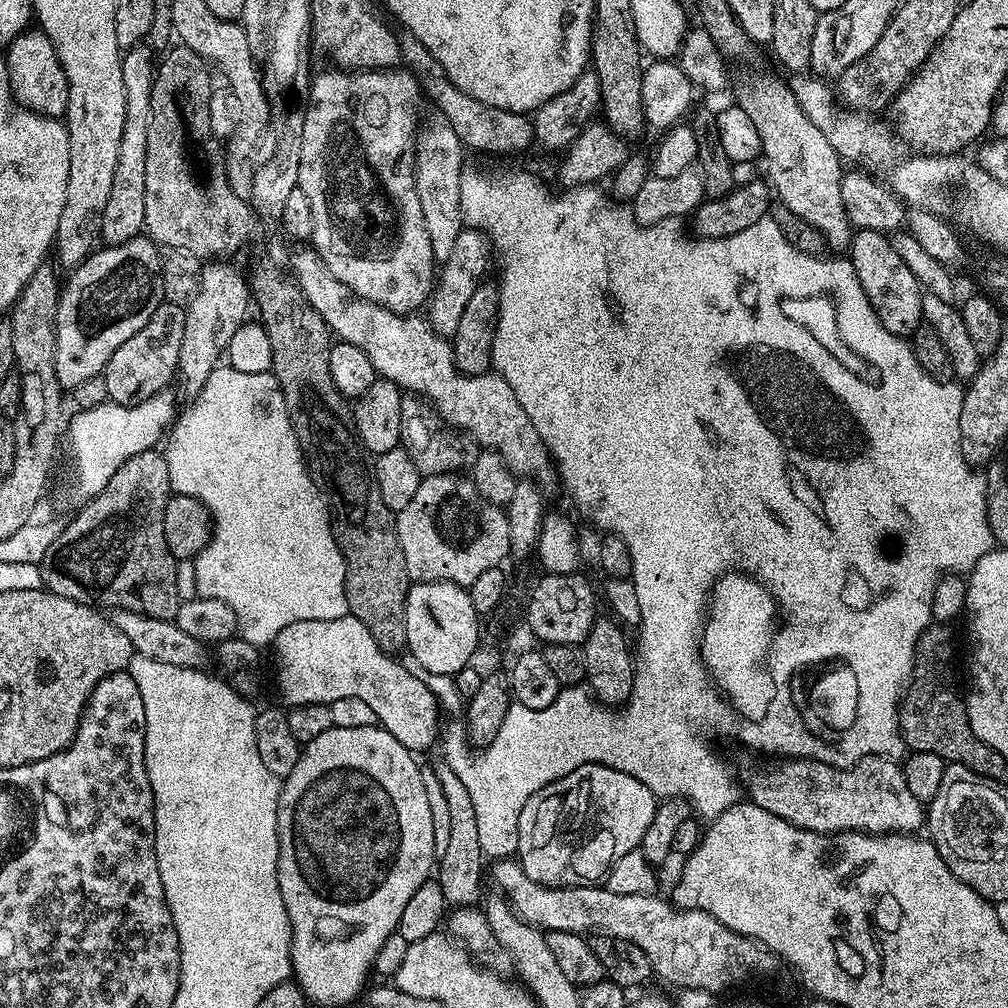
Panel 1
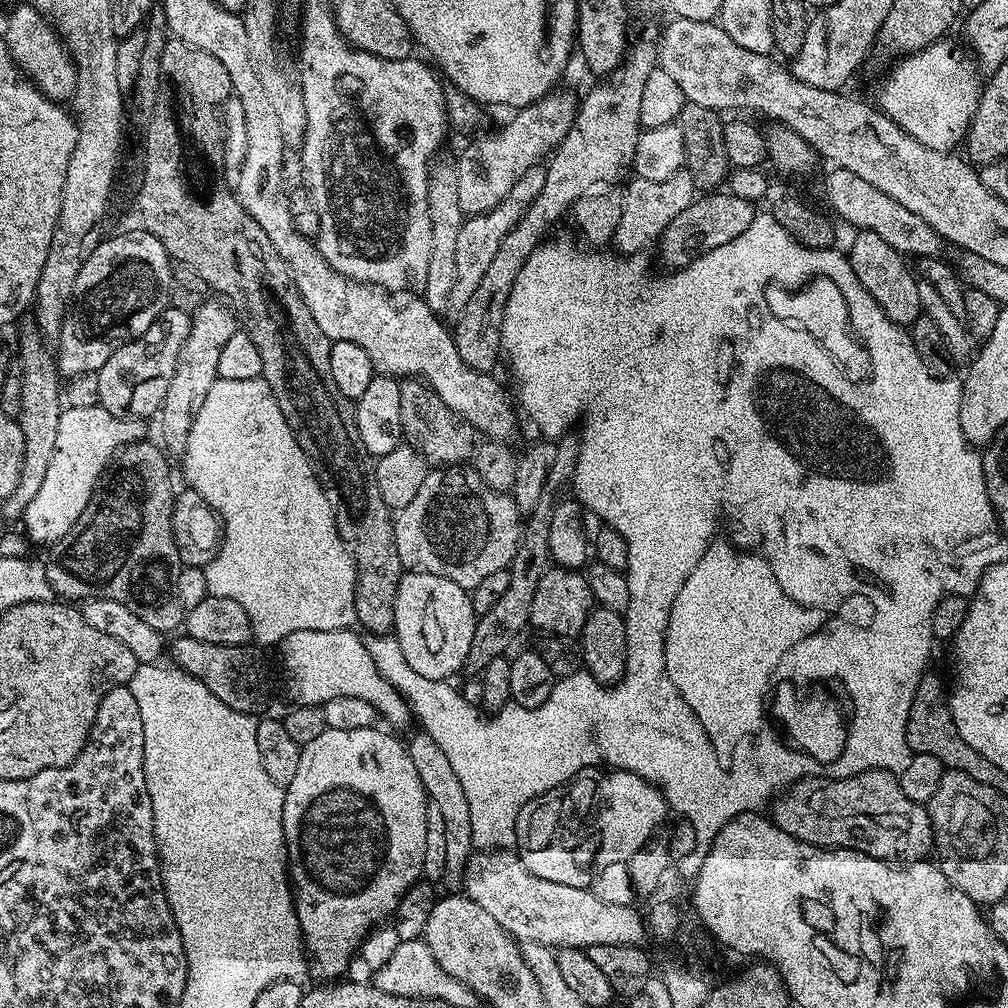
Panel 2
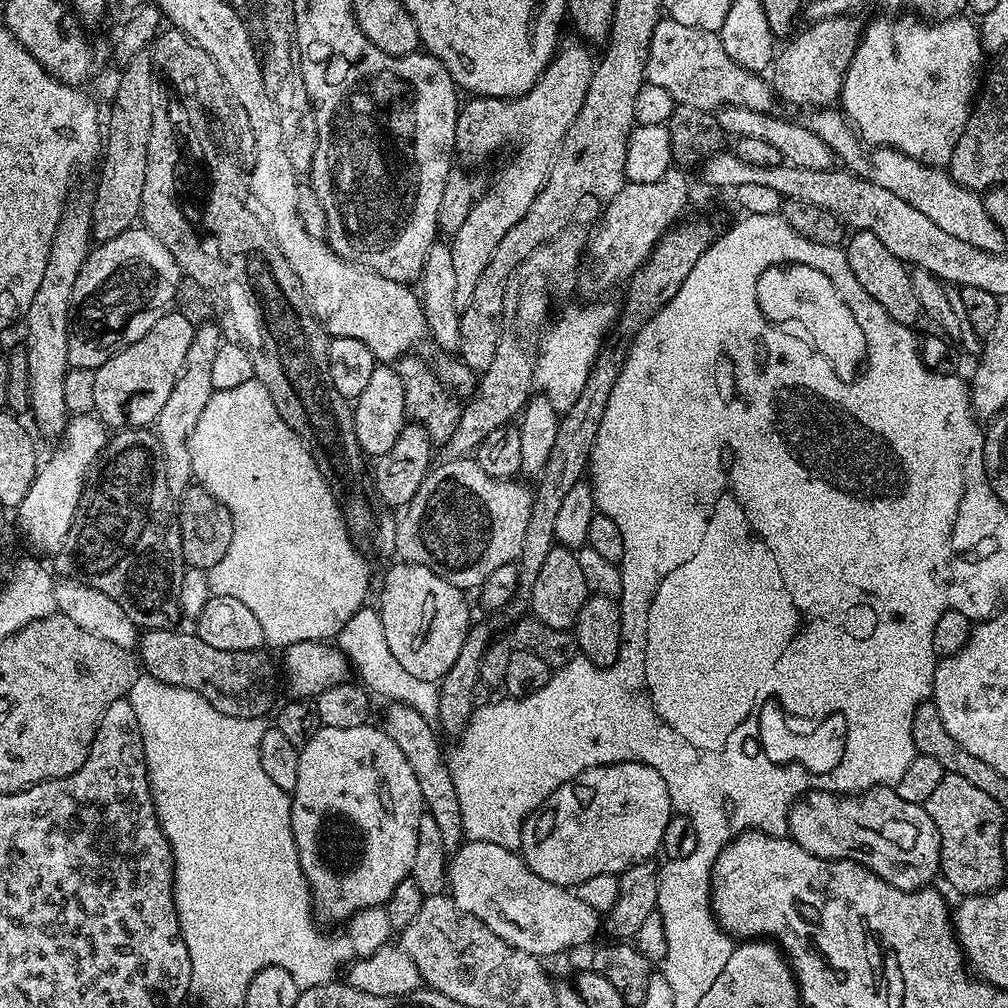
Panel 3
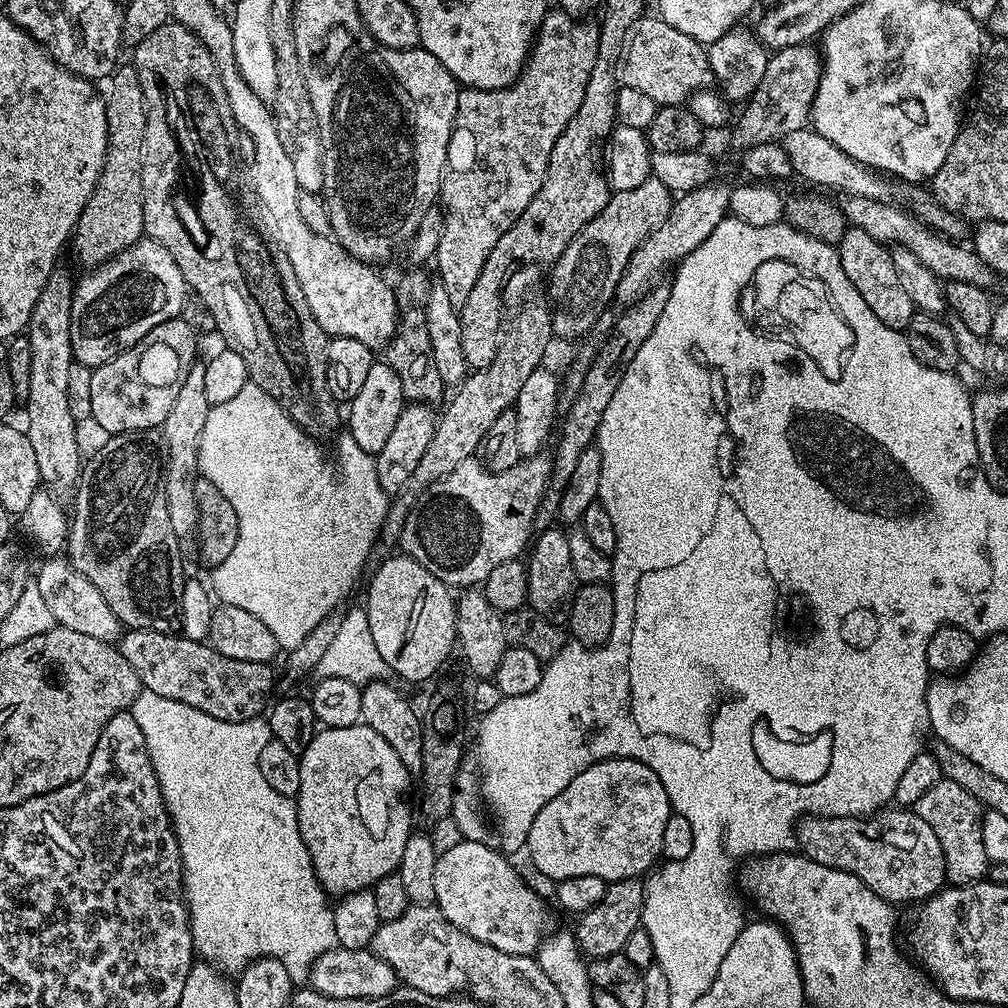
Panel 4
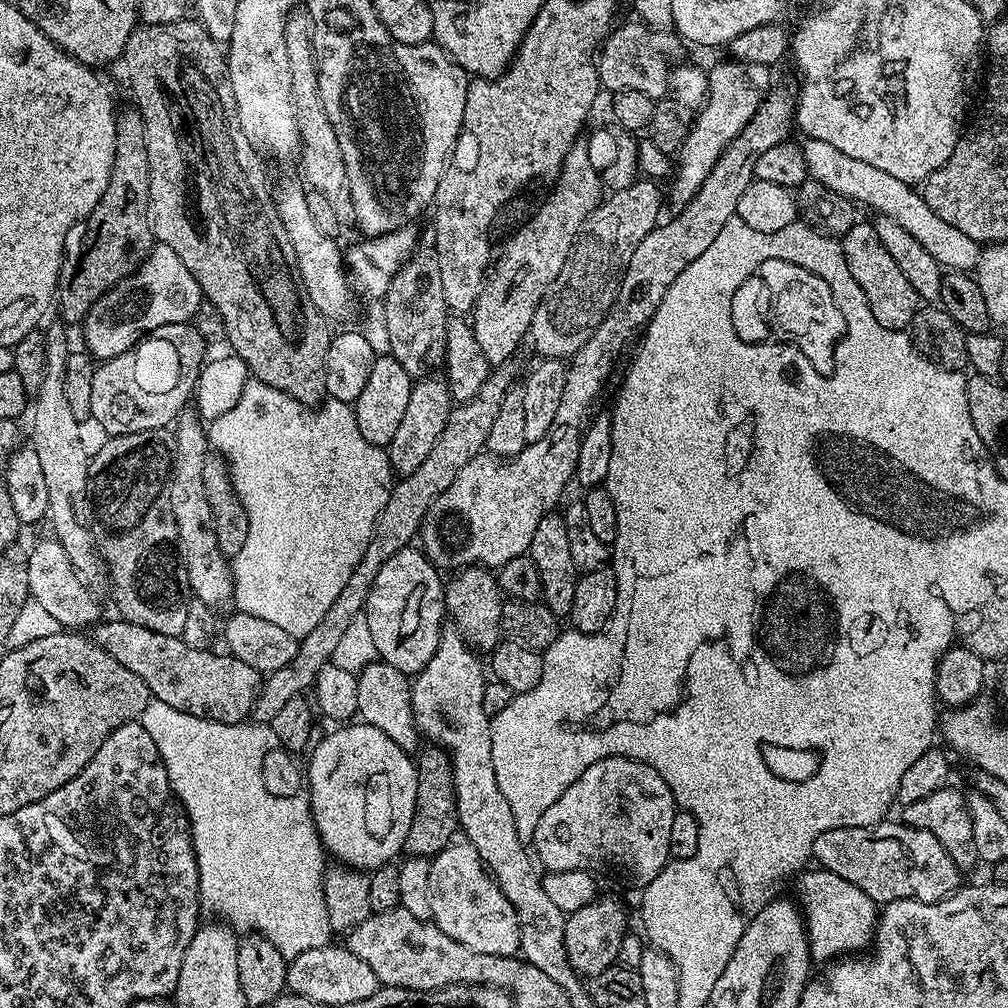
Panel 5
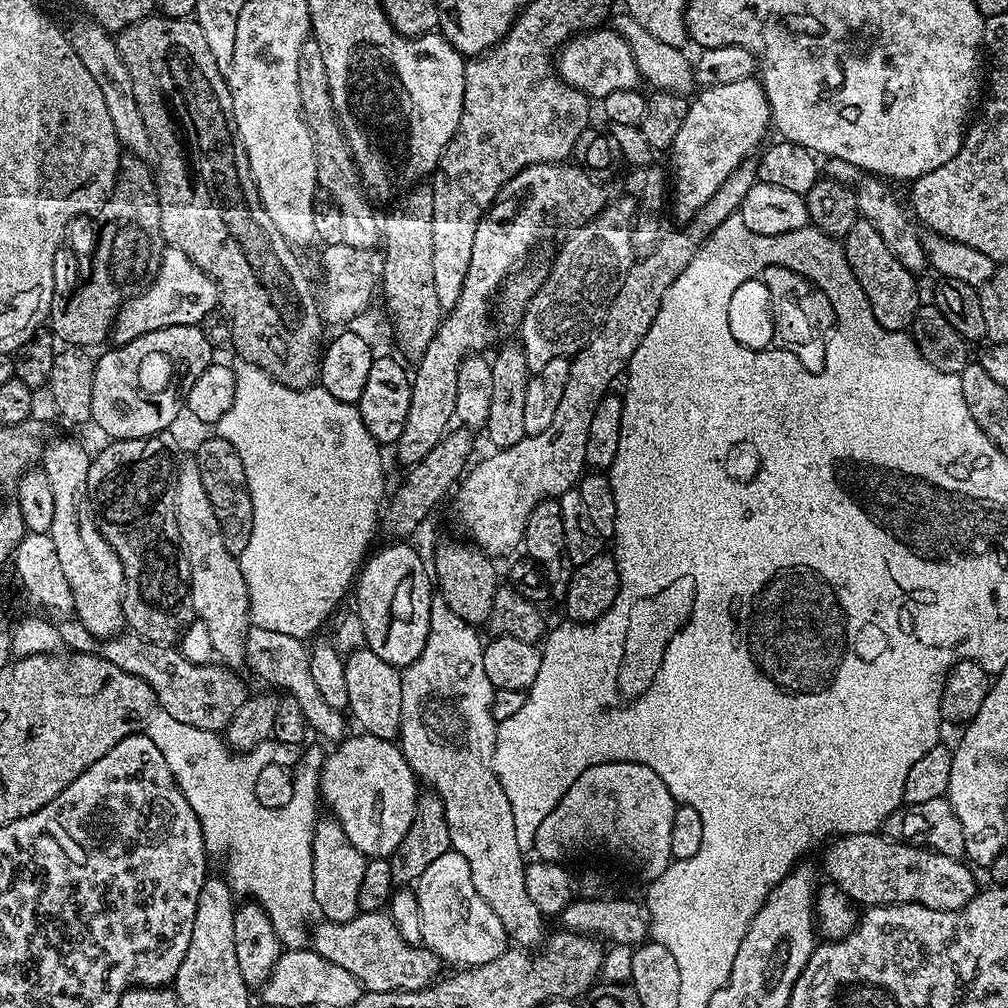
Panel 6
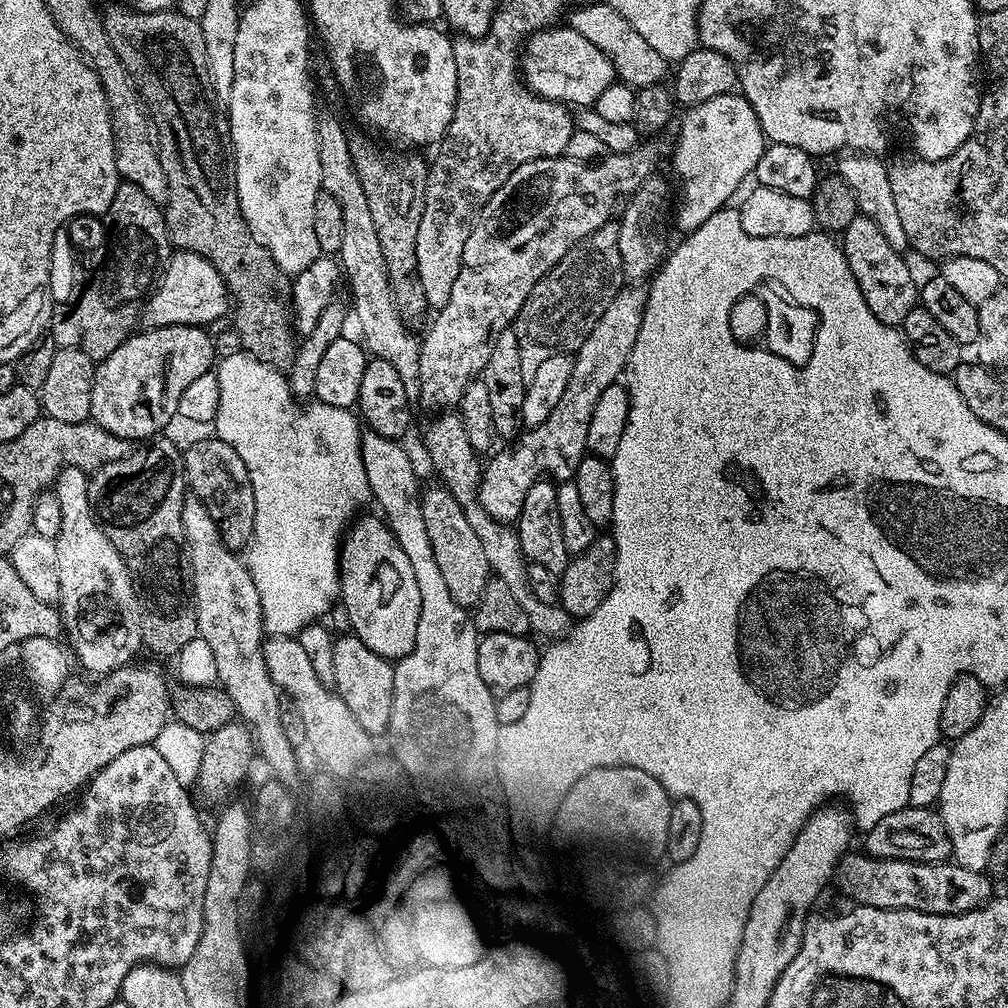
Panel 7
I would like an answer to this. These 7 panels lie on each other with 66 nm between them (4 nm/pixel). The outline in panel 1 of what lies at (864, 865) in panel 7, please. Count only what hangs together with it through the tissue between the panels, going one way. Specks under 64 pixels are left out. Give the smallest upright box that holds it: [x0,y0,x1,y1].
[749,754,926,834]

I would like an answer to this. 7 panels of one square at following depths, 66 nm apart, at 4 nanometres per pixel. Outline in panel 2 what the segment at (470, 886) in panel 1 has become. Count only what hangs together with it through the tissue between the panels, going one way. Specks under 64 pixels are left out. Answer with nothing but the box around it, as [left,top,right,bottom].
[406,730,474,881]

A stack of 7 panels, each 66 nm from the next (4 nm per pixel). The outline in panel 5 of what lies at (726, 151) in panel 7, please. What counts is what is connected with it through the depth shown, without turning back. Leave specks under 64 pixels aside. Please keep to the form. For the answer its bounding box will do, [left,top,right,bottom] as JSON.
[672,62,772,206]

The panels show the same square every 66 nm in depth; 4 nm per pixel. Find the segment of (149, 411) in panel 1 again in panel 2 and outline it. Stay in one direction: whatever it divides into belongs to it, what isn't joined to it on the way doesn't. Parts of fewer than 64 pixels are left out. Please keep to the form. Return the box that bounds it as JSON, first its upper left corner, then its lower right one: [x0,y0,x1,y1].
[22,406,145,546]

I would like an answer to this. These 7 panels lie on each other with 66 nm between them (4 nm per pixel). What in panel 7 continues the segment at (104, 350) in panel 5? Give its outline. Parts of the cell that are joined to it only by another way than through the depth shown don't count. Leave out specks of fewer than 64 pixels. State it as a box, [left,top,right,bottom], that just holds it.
[142,250,230,329]

